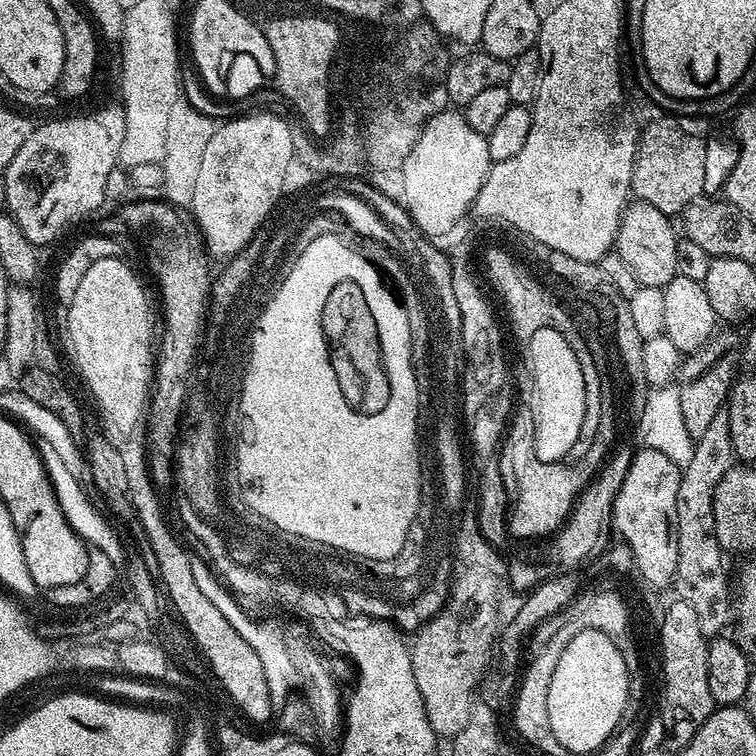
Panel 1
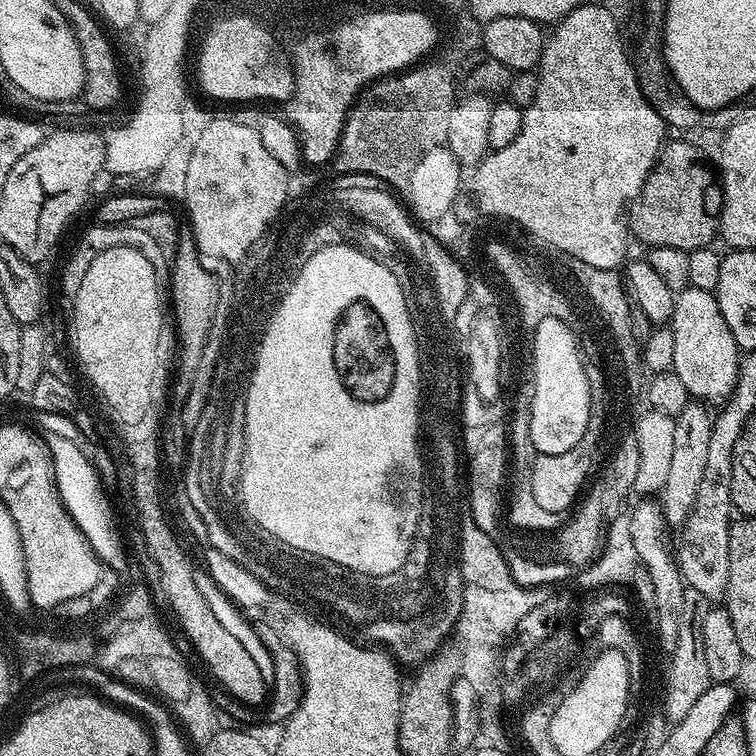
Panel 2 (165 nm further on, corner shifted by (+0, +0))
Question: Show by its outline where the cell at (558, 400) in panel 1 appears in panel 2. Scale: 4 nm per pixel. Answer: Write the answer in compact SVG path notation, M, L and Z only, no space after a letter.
M544 317L531 332L532 357L535 359L535 395L530 418L530 442L535 451L542 455L565 454L582 442L588 424L591 423L591 383L588 380L586 361L581 353L576 333L571 324L558 317Z

